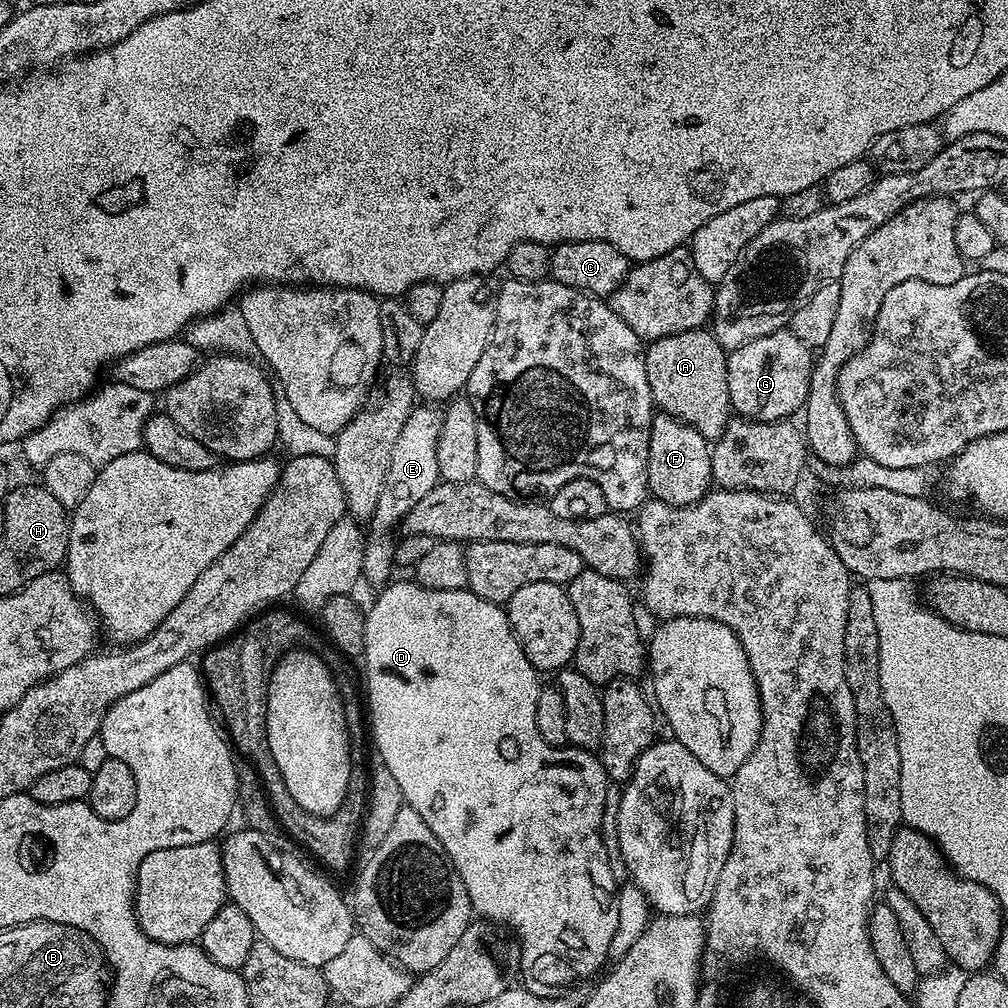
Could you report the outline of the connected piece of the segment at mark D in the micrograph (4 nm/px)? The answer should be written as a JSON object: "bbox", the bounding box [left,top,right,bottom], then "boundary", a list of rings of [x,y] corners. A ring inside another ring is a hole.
{"bbox":[362,579,618,996],"boundary":[[[397,579],[397,580],[396,580],[396,581],[395,581],[395,582],[392,582],[392,583],[389,583],[389,584],[388,584],[388,585],[387,585],[387,586],[386,586],[386,587],[383,587],[383,588],[382,588],[382,589],[381,589],[381,590],[380,590],[380,591],[379,591],[379,592],[381,592],[381,594],[380,594],[380,597],[378,597],[378,598],[377,598],[377,600],[376,600],[376,601],[374,601],[374,602],[373,602],[373,604],[372,604],[372,609],[371,609],[371,608],[370,608],[370,607],[369,607],[369,608],[368,608],[368,609],[367,609],[367,612],[366,612],[366,615],[365,615],[365,618],[364,618],[364,625],[365,625],[365,626],[366,626],[366,642],[365,642],[365,643],[364,643],[364,650],[363,650],[363,653],[362,653],[362,661],[363,661],[363,660],[364,660],[364,668],[365,668],[365,670],[366,670],[366,671],[368,671],[368,696],[367,696],[367,692],[366,692],[366,716],[367,716],[367,719],[368,719],[368,720],[369,720],[369,721],[370,721],[370,740],[373,740],[373,742],[374,742],[374,743],[376,743],[376,752],[377,752],[377,754],[378,754],[378,755],[380,755],[380,756],[377,756],[377,757],[378,757],[378,760],[379,760],[379,763],[382,763],[382,764],[384,764],[384,765],[385,765],[385,766],[386,766],[386,770],[390,770],[390,774],[394,774],[394,778],[395,778],[395,780],[397,780],[397,782],[398,782],[398,786],[402,786],[402,794],[403,794],[403,795],[404,795],[404,803],[405,803],[405,805],[407,805],[407,807],[409,807],[409,808],[413,808],[413,809],[414,809],[414,810],[418,810],[418,814],[422,814],[422,822],[426,822],[426,826],[430,826],[430,830],[434,830],[434,834],[435,834],[435,835],[436,835],[436,837],[437,837],[437,838],[438,838],[438,842],[442,842],[442,846],[443,846],[443,847],[444,847],[444,849],[445,849],[445,850],[446,850],[446,854],[447,854],[447,855],[448,855],[448,857],[449,857],[449,858],[451,858],[451,860],[452,860],[452,864],[453,864],[453,865],[454,865],[454,866],[455,866],[455,868],[456,868],[456,873],[457,873],[457,874],[458,874],[458,875],[459,875],[459,876],[460,876],[460,877],[461,877],[461,878],[462,878],[462,882],[463,882],[463,883],[464,883],[464,885],[465,885],[465,886],[466,886],[466,894],[470,894],[470,902],[471,902],[471,903],[472,903],[472,910],[473,910],[473,913],[475,913],[475,915],[476,915],[476,916],[477,916],[477,917],[480,917],[480,918],[483,918],[483,919],[484,919],[484,920],[485,920],[485,921],[488,921],[488,922],[491,922],[491,923],[492,923],[492,924],[493,924],[493,925],[496,925],[496,926],[501,926],[501,925],[500,925],[500,924],[505,924],[505,926],[506,926],[506,927],[508,927],[508,928],[512,928],[512,932],[513,932],[513,934],[514,934],[514,935],[516,935],[516,936],[517,936],[517,938],[518,938],[518,939],[520,939],[520,968],[521,968],[521,970],[522,970],[522,971],[524,971],[524,980],[522,980],[522,984],[523,984],[523,987],[526,987],[526,988],[529,988],[529,990],[531,990],[531,991],[532,991],[532,992],[536,992],[536,993],[537,993],[537,994],[539,994],[539,996],[546,996],[546,995],[549,995],[549,994],[552,994],[552,993],[555,993],[555,992],[556,992],[556,991],[557,991],[557,990],[564,990],[564,989],[567,989],[567,988],[564,988],[564,987],[566,987],[566,986],[567,986],[567,984],[572,984],[572,983],[574,983],[574,982],[575,982],[575,980],[584,980],[584,979],[586,979],[586,978],[587,978],[587,976],[592,976],[592,975],[594,975],[594,974],[595,974],[595,972],[596,972],[596,971],[598,971],[598,970],[599,970],[599,968],[600,968],[600,967],[602,967],[602,968],[601,968],[601,969],[603,969],[603,968],[604,968],[604,967],[605,967],[605,965],[607,965],[607,964],[608,964],[608,963],[609,963],[609,960],[610,960],[610,955],[609,955],[609,952],[610,952],[610,950],[611,950],[611,942],[612,942],[612,941],[613,941],[613,939],[614,939],[614,934],[615,934],[615,930],[616,930],[616,929],[617,929],[617,927],[618,927],[618,902],[617,902],[617,901],[616,901],[616,894],[617,894],[617,891],[618,891],[618,881],[617,881],[617,880],[616,880],[616,879],[615,879],[615,878],[614,878],[614,874],[610,874],[610,858],[606,858],[606,846],[605,846],[605,845],[604,845],[604,843],[603,843],[603,842],[602,842],[602,834],[601,834],[601,833],[600,833],[600,831],[601,831],[601,830],[602,830],[602,814],[603,814],[603,813],[604,813],[604,790],[605,790],[605,787],[606,787],[606,777],[605,777],[605,774],[604,774],[604,768],[603,768],[603,766],[602,766],[602,765],[600,765],[600,764],[599,764],[599,763],[598,763],[598,760],[597,760],[597,757],[596,757],[596,756],[595,756],[595,755],[592,755],[592,754],[582,754],[582,752],[581,752],[581,749],[578,749],[578,748],[574,748],[574,747],[571,747],[571,746],[565,746],[565,747],[563,747],[563,748],[555,748],[555,747],[554,747],[554,746],[550,746],[550,745],[549,745],[549,744],[547,744],[547,743],[546,743],[546,742],[545,742],[545,740],[544,740],[544,739],[543,739],[543,738],[542,738],[542,734],[538,734],[538,725],[537,725],[537,724],[536,724],[536,723],[534,723],[534,710],[535,710],[535,709],[536,709],[536,703],[537,703],[537,702],[538,702],[538,694],[539,694],[539,693],[540,693],[540,690],[541,690],[541,687],[542,687],[542,681],[540,681],[540,680],[539,680],[539,678],[540,678],[540,679],[541,679],[541,677],[540,677],[540,676],[539,676],[539,675],[538,675],[538,669],[536,669],[536,668],[535,668],[535,666],[534,666],[534,665],[533,665],[533,664],[531,664],[531,663],[530,663],[530,662],[529,662],[529,660],[528,660],[528,659],[527,659],[527,658],[526,658],[526,654],[525,654],[525,653],[524,653],[524,651],[523,651],[523,650],[522,650],[522,646],[521,646],[521,645],[520,645],[520,643],[519,643],[519,642],[518,642],[518,638],[517,638],[517,637],[516,637],[516,636],[515,636],[515,635],[514,635],[514,634],[513,634],[513,632],[512,632],[512,627],[511,627],[511,626],[510,626],[510,622],[509,622],[509,621],[508,621],[508,613],[507,613],[507,611],[505,611],[505,609],[504,609],[504,608],[503,608],[503,607],[501,607],[501,605],[498,605],[498,604],[491,604],[491,603],[490,603],[490,602],[486,602],[486,601],[485,601],[485,600],[483,600],[483,599],[482,599],[482,598],[478,598],[478,597],[477,597],[477,596],[475,596],[475,595],[474,595],[474,593],[473,593],[473,592],[470,592],[470,591],[467,591],[467,590],[465,590],[465,589],[464,589],[464,588],[459,588],[459,589],[458,589],[458,590],[430,590],[430,589],[429,589],[429,588],[423,588],[423,586],[421,586],[421,584],[418,584],[418,583],[415,583],[415,582],[413,582],[413,581],[412,581],[412,580],[411,580],[411,579],[408,579],[408,580],[409,580],[409,581],[408,581],[408,580],[400,580],[400,581],[398,581],[398,580],[399,580],[399,579]]]}

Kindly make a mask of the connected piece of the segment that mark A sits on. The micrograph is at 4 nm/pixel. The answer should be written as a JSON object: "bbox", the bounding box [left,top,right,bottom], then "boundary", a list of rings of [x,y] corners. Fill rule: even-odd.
{"bbox":[644,327,733,442],"boundary":[[[707,327],[651,341],[645,347],[644,361],[653,405],[663,415],[688,424],[709,442],[715,442],[728,429],[728,421],[733,415],[728,385],[728,352]]]}

